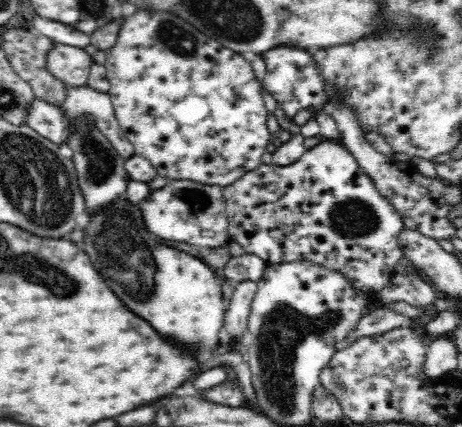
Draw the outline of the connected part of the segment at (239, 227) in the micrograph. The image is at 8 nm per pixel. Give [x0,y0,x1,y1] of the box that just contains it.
[224,139,408,297]

